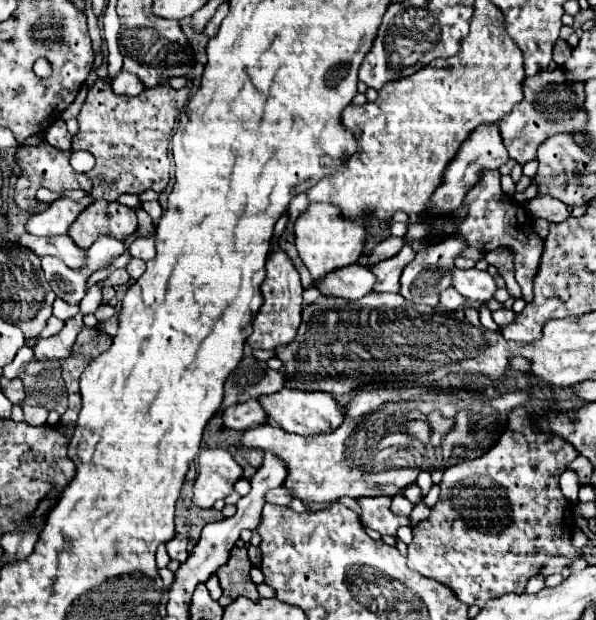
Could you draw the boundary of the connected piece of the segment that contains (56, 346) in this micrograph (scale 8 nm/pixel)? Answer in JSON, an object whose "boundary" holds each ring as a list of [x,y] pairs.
{"boundary":[[[78,312],[74,318],[64,322],[64,328],[58,334],[40,340],[34,346],[34,358],[36,360],[52,360],[52,358],[62,360],[62,358],[70,356],[74,340],[76,340],[78,332],[82,330],[82,318],[84,318],[84,314]]]}

